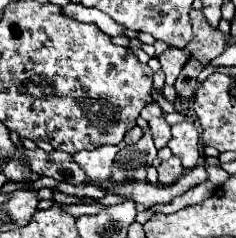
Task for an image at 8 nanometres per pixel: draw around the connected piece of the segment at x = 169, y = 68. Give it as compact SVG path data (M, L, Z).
M168 48L162 56L158 56L158 60L162 64L162 72L166 74L166 84L174 84L178 74L182 72L184 64L190 60L190 52L188 50Z

